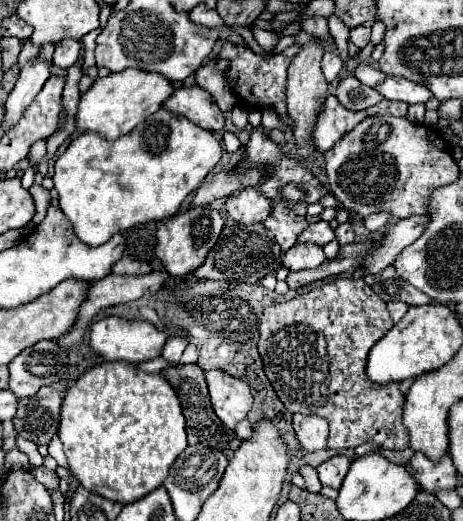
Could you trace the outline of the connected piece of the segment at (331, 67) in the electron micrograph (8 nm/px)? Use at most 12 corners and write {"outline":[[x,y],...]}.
{"outline":[[324,53],[322,71],[334,81],[342,69],[342,59],[336,53]]}

